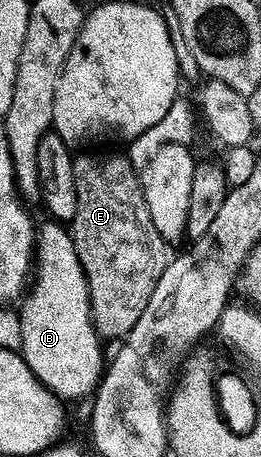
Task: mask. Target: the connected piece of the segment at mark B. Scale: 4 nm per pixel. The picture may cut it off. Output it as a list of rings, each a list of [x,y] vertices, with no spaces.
[[[62,222],[39,223],[35,232],[35,258],[33,260],[33,282],[18,308],[21,323],[21,354],[29,369],[52,392],[63,401],[90,396],[99,386],[105,370],[105,355],[101,336],[95,331],[91,319],[91,298],[77,249],[71,240],[70,230]]]

